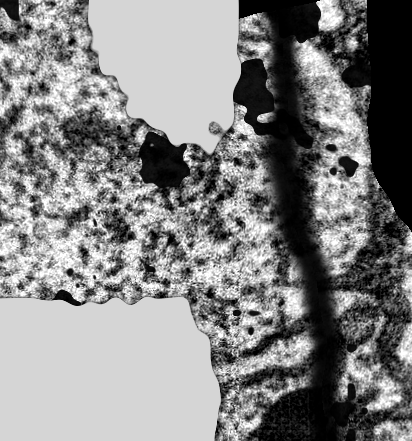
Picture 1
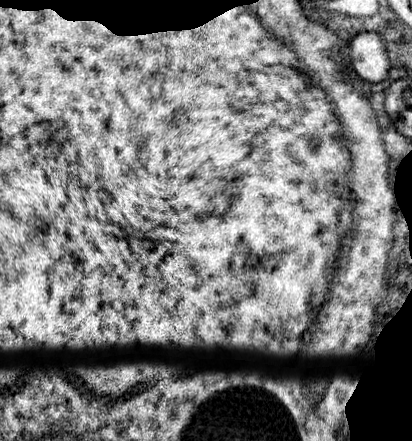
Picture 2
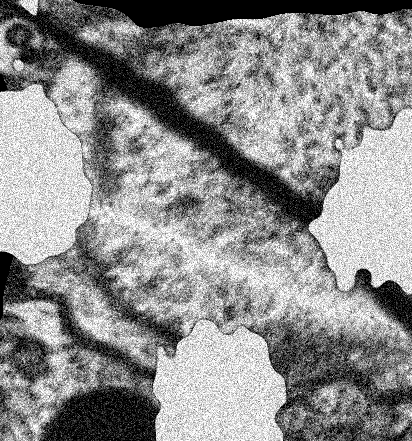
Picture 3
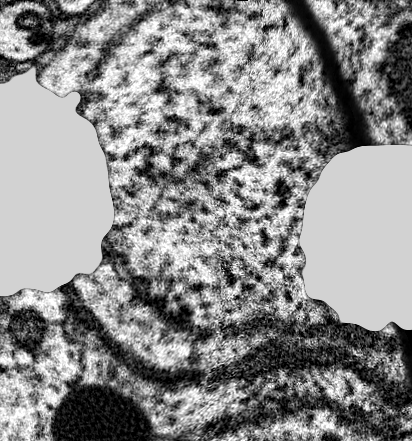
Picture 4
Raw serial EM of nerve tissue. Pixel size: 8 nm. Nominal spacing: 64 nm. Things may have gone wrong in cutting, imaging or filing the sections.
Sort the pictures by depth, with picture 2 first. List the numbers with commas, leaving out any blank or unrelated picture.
2, 1, 3, 4

